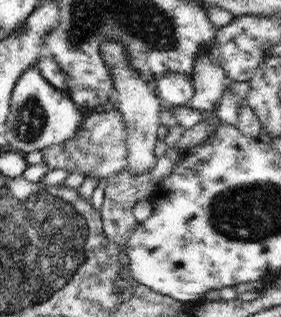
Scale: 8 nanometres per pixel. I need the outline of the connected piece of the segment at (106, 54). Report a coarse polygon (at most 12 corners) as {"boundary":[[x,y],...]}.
{"boundary":[[123,45],[100,46],[119,90],[127,170],[152,173],[162,101],[127,68]]}

